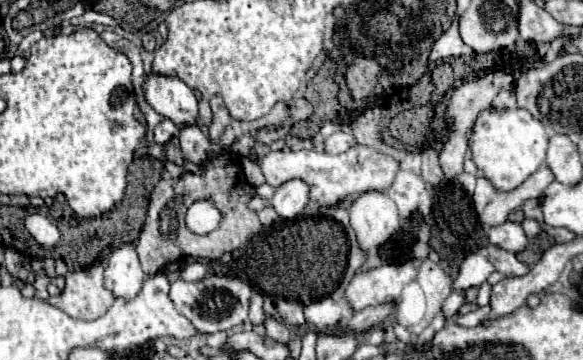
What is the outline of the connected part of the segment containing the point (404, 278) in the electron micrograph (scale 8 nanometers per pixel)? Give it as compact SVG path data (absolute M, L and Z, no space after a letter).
M416 243L412 247L410 259L400 265L382 265L378 269L356 273L346 289L346 299L354 311L362 311L366 307L376 307L384 303L396 303L400 299L400 291L408 285L416 273L420 261L424 261L430 253L428 245Z

